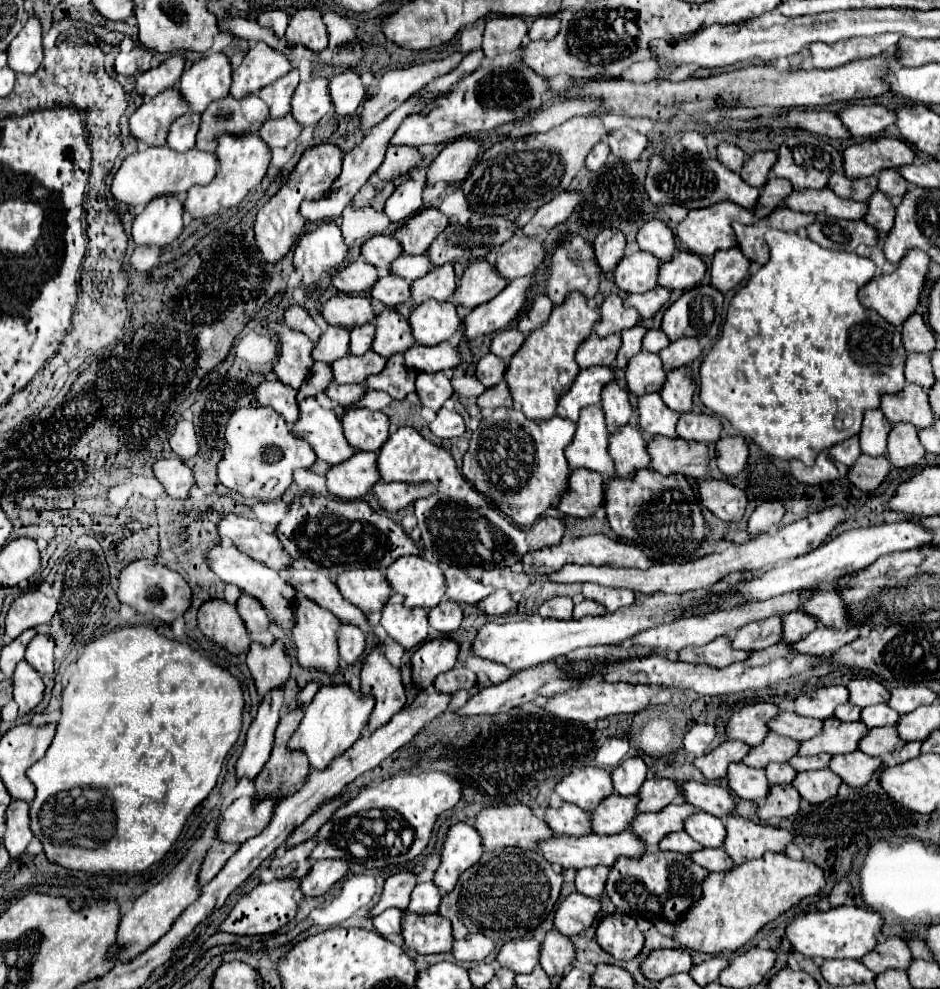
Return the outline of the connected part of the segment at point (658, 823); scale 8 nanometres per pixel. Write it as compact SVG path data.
M676 802L666 806L662 812L652 814L638 814L632 822L632 832L638 834L650 850L658 848L658 842L678 830L684 830L684 820L694 814L694 806L688 806L686 802Z

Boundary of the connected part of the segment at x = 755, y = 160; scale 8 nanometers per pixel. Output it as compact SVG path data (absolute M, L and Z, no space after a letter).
M758 152L752 158L746 158L744 168L740 170L740 176L754 188L766 186L770 178L770 170L776 162L776 152Z

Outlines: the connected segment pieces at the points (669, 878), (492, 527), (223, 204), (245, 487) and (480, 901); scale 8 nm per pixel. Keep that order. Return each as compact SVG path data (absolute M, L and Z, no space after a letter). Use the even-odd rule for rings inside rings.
M648 852L640 860L618 858L608 874L606 892L618 912L634 918L652 918L666 922L680 922L686 910L702 898L702 882L708 870L694 864L690 856L678 852Z
M410 426L398 428L380 448L378 472L384 482L430 480L436 486L436 492L432 496L414 502L414 512L418 518L418 528L422 532L422 546L434 552L444 564L462 568L482 564L512 566L518 562L520 554L558 544L564 536L562 520L550 516L538 520L532 528L518 528L496 506L486 504L486 496L466 482L466 478L458 472L450 452L422 438Z
M224 134L222 138L218 138L216 156L218 156L218 172L214 180L208 186L194 186L186 192L186 200L182 206L184 206L184 212L188 212L194 220L214 216L222 208L238 206L246 198L246 194L262 182L270 164L268 146L258 136L252 136L252 134L248 136Z
M268 406L236 410L232 414L232 418L228 420L228 426L226 426L226 442L228 442L228 448L224 450L224 458L218 464L218 478L220 478L220 482L226 488L238 492L244 498L276 500L292 484L292 472L294 470L298 470L298 468L304 468L304 470L312 468L314 462L316 462L314 448L306 440L296 438L292 434L288 422L280 414L276 414L272 408L268 408Z
M522 848L484 852L482 860L460 876L456 888L444 894L438 914L452 922L456 940L482 932L496 944L504 944L526 936L546 920L560 896L562 882L562 874L556 874L540 852Z

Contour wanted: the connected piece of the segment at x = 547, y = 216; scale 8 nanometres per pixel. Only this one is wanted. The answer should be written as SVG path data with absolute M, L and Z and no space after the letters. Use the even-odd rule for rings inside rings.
M562 192L562 194L554 196L552 202L538 208L536 216L522 228L522 232L526 236L544 238L554 226L566 222L580 202L582 202L580 192Z

